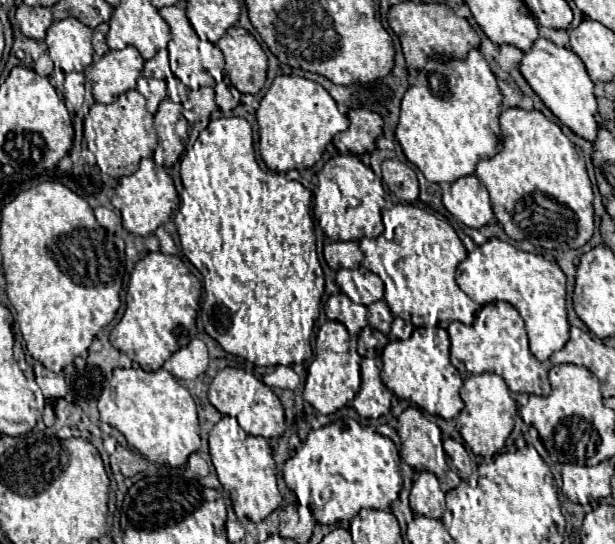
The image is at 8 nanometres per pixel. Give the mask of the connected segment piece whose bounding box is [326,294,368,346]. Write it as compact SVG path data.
M346 294L330 296L330 300L328 300L328 304L326 304L326 316L328 316L330 320L342 322L342 324L348 328L352 346L354 346L356 336L360 334L360 330L368 324L368 322L366 322L366 318L368 318L368 308L366 308L364 304L352 302Z

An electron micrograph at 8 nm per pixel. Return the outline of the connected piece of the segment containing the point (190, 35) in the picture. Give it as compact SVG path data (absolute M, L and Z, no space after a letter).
M168 6L160 10L160 16L168 22L172 38L168 42L168 52L170 52L170 68L172 72L180 78L182 84L186 84L192 91L197 91L203 86L214 88L216 85L215 79L207 71L211 65L216 64L217 67L224 67L225 61L221 50L216 44L208 42L208 40L200 40L198 34L192 30L192 24L186 18L184 8L180 6Z

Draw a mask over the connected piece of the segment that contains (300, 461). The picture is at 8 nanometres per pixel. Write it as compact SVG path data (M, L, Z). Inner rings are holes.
M352 418L336 420L328 426L312 430L300 450L286 460L283 469L286 486L292 490L300 506L310 506L312 516L320 524L336 524L342 520L352 520L362 508L388 510L402 490L399 450L394 442L368 426L360 426Z

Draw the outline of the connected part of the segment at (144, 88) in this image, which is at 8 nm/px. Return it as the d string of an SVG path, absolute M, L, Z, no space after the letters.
M140 76L136 90L146 98L146 108L152 114L156 114L158 104L166 98L166 82L164 80L158 80L158 78L148 78L146 80L144 76Z

